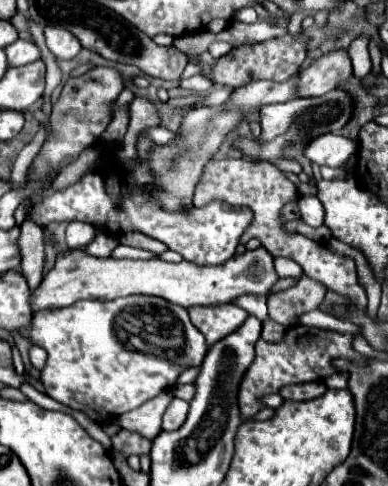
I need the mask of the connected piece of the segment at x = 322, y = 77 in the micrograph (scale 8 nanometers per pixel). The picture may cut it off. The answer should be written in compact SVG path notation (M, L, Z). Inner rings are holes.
M335 50L319 58L313 66L299 72L297 80L297 96L319 96L329 90L339 88L353 74L351 60L345 50Z

